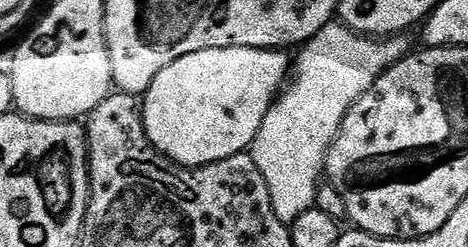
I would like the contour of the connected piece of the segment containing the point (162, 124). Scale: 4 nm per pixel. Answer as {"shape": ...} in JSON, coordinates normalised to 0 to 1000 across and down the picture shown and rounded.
{"shape":[[[464,194],[376,235],[325,332],[299,421],[303,506],[331,615],[391,680],[425,680],[528,611],[624,291],[624,243],[590,194]]]}

